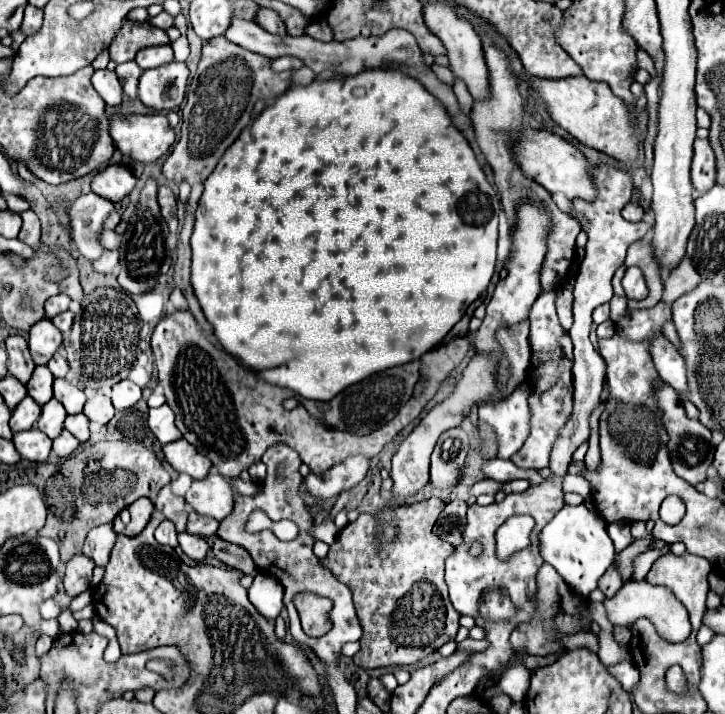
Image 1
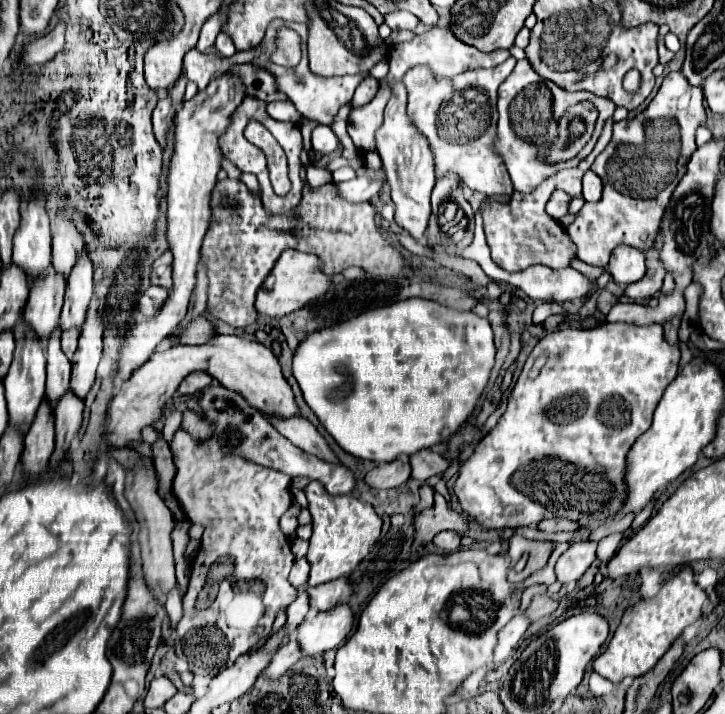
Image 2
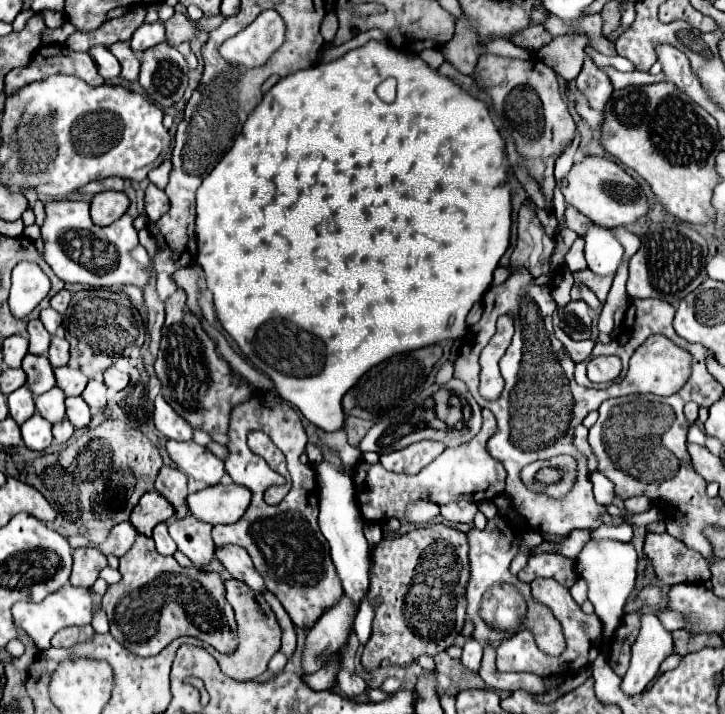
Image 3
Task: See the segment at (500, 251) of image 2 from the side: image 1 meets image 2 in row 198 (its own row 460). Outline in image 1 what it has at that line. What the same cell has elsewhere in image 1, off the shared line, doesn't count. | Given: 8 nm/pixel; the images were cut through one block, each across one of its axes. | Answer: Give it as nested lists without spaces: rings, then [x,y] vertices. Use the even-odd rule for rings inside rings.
[[[548,290],[538,296],[538,300],[530,308],[530,434],[524,442],[524,446],[514,454],[512,462],[518,468],[532,468],[540,470],[548,466],[548,456],[554,444],[554,438],[558,436],[558,430],[564,426],[566,418],[570,416],[572,406],[572,340],[568,332],[560,326],[554,306],[556,292]]]

